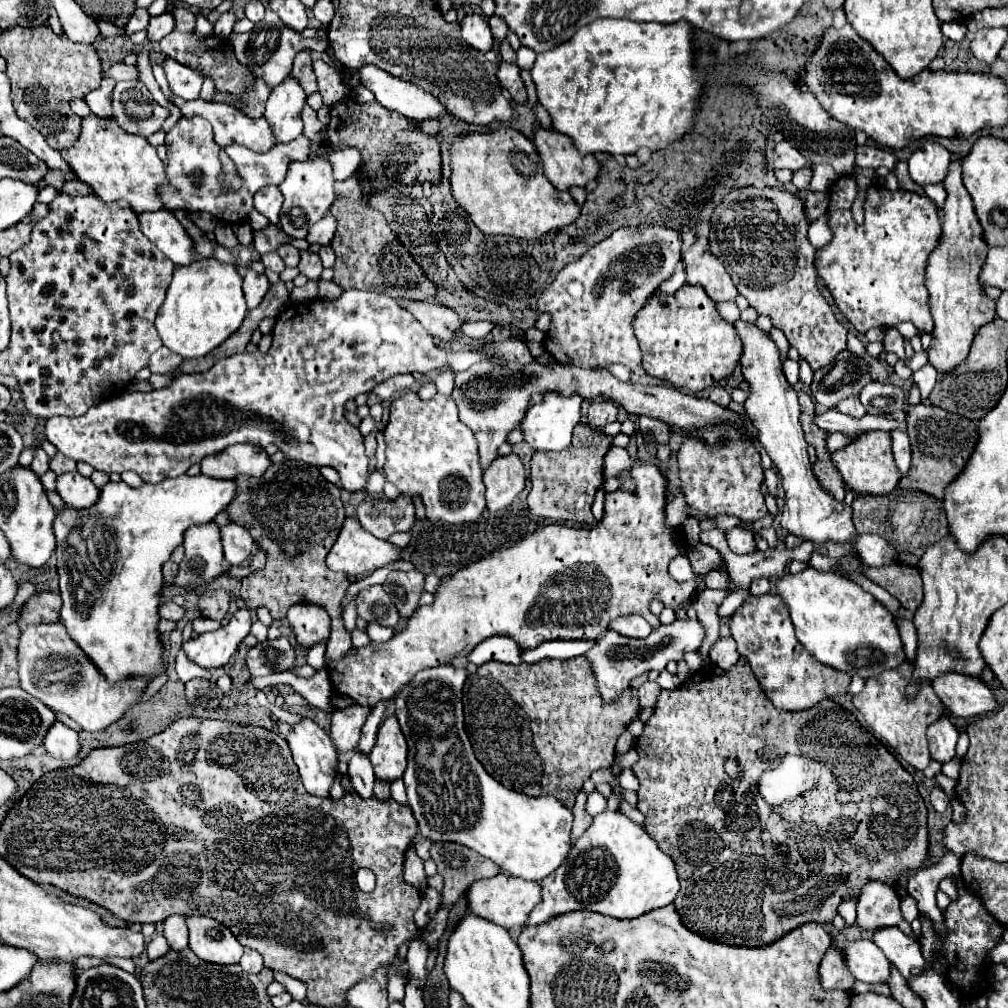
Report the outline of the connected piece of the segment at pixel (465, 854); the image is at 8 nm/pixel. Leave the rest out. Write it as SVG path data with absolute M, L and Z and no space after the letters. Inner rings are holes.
M434 842L430 848L430 858L436 862L438 874L444 878L442 906L446 908L450 908L472 882L492 878L500 872L492 860L478 856L474 850L456 842Z

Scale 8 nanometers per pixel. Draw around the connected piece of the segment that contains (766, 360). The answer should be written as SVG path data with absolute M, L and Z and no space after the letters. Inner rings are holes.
M744 320L734 322L736 334L742 340L744 352L740 358L742 376L750 384L750 396L744 402L746 414L758 430L758 440L766 448L768 456L774 460L778 474L782 476L782 488L786 492L782 508L782 528L806 542L824 546L826 542L854 542L858 536L852 524L852 508L846 502L838 502L828 490L822 488L818 478L812 472L808 460L808 444L800 426L800 404L796 390L786 382L782 372L780 350L774 346L770 334L756 324Z

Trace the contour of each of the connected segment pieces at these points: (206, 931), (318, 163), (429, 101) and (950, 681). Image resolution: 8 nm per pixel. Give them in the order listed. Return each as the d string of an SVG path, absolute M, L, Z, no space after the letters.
M188 916L190 948L198 958L214 964L236 964L244 954L238 938L220 922L208 916Z
M310 158L306 162L292 162L288 168L286 180L278 186L284 194L284 206L280 210L280 226L292 238L306 238L306 232L312 224L324 218L336 200L334 192L334 174L332 164L326 158Z
M366 64L358 70L356 76L360 86L366 86L368 90L374 92L378 104L406 118L426 120L426 118L438 118L446 114L438 98L434 98L432 94L428 94L426 90L422 90L412 82L406 82L402 78L396 78L380 70L378 66Z
M946 672L932 680L932 688L946 708L962 718L990 714L996 708L990 688L982 680L968 674Z

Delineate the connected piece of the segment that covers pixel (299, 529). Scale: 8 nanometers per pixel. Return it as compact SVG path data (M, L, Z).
M284 460L282 464L272 464L260 478L236 476L234 482L236 482L236 494L234 494L232 502L226 506L226 514L230 516L230 520L234 520L234 522L242 524L246 530L250 530L252 538L266 550L266 556L268 556L266 568L260 570L260 574L250 574L242 580L242 590L240 590L242 600L246 602L248 608L266 606L274 620L286 618L288 608L294 604L322 606L332 618L332 632L330 632L330 640L328 640L324 658L328 664L340 662L346 656L346 652L352 648L350 634L344 630L340 610L338 610L340 600L346 594L350 580L346 574L334 572L326 566L326 556L328 556L330 548L334 546L338 532L342 528L342 522L346 518L344 504L340 500L340 488L330 484L316 466L310 466L300 460Z

